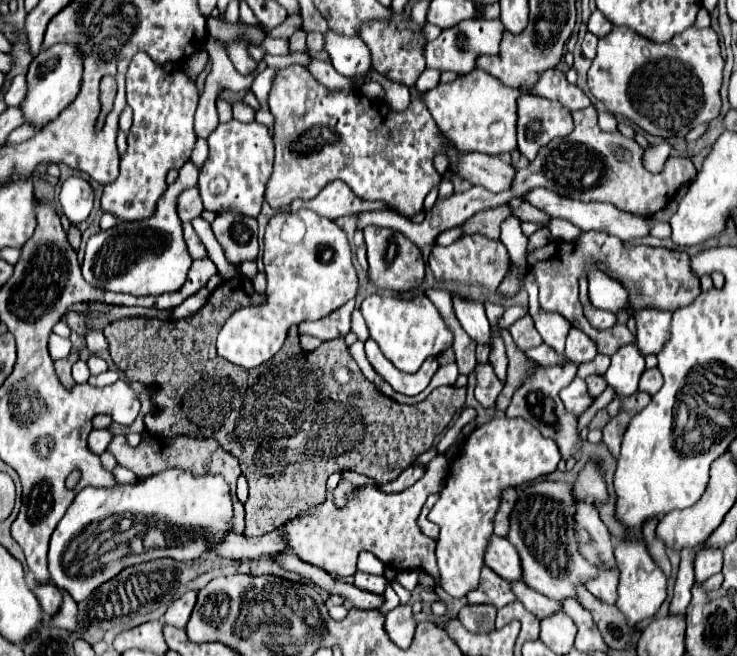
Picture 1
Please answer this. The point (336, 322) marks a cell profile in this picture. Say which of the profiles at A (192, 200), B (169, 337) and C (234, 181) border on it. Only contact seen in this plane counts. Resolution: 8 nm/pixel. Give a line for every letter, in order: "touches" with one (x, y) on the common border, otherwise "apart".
A: apart
B: touches (333, 338)
C: apart

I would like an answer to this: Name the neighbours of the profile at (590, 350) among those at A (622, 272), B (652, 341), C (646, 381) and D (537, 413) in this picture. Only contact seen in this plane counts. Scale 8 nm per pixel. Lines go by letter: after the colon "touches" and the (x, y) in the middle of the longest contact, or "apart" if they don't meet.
A: touches (588, 336)
B: apart
C: apart
D: touches (571, 361)

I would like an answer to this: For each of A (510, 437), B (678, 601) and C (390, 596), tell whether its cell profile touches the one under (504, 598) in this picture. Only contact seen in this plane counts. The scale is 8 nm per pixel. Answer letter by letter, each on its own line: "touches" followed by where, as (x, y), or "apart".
A: touches (478, 581)
B: apart
C: apart

